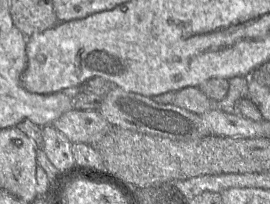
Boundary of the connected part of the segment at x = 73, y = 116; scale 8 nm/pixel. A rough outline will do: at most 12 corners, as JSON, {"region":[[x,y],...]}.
{"region":[[72,109],[52,125],[91,144],[111,125],[99,111]]}

